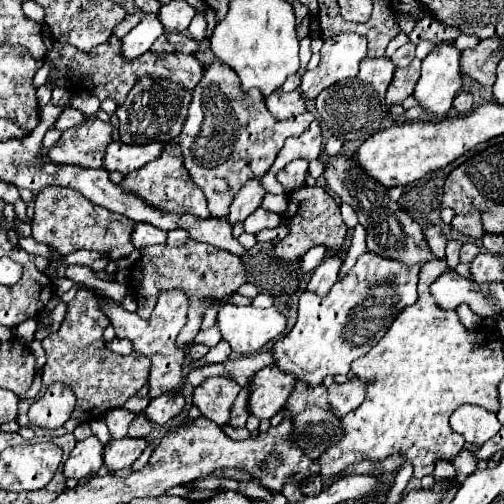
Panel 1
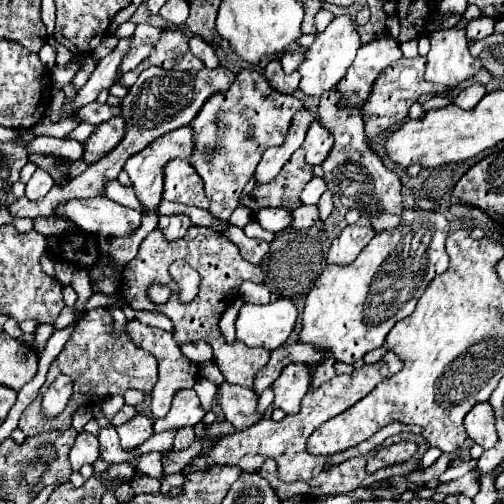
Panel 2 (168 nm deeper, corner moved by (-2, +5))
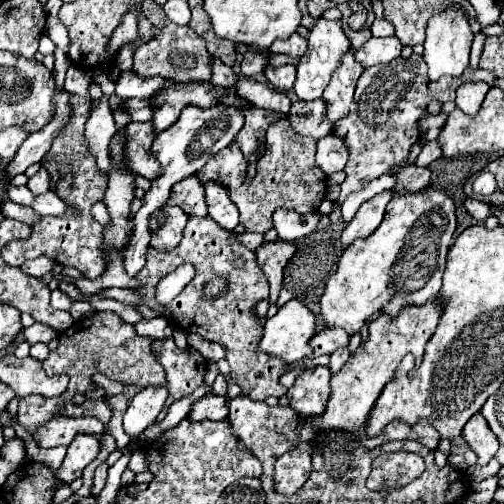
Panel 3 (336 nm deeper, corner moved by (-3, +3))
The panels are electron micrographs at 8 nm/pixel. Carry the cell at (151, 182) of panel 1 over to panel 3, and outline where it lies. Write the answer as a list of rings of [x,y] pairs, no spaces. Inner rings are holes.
[[[189,175],[189,177],[181,179],[181,183],[175,183],[167,203],[181,207],[187,215],[207,217],[205,191],[203,191],[203,183],[197,179],[197,175]]]

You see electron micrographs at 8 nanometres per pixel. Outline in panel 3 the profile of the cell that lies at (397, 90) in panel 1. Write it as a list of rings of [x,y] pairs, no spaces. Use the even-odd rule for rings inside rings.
[[[411,55],[409,59],[393,59],[387,65],[375,65],[363,71],[363,75],[357,81],[355,89],[355,99],[349,115],[341,119],[335,127],[335,135],[343,139],[345,147],[349,149],[349,161],[345,165],[347,179],[341,183],[341,195],[335,201],[335,207],[341,207],[345,197],[353,191],[363,189],[369,185],[373,179],[381,177],[384,173],[390,173],[394,167],[399,170],[393,176],[397,179],[395,187],[391,193],[417,193],[423,191],[431,185],[431,171],[428,168],[417,167],[416,165],[403,165],[409,157],[411,145],[419,139],[417,131],[417,121],[425,115],[427,103],[431,99],[437,101],[455,101],[455,91],[467,81],[485,81],[493,85],[495,77],[483,69],[469,69],[465,75],[451,79],[451,77],[441,77],[439,81],[429,81],[427,77],[427,67],[423,57]]]

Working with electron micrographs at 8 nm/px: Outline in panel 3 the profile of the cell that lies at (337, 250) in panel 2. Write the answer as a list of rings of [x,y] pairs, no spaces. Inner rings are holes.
[[[383,191],[377,197],[365,201],[355,213],[353,221],[341,233],[341,247],[347,249],[355,239],[367,239],[379,225],[385,215],[385,207],[391,201],[391,193]]]

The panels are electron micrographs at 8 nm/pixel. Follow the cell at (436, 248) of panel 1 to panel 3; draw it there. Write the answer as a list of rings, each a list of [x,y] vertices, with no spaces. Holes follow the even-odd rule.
[[[433,187],[419,193],[397,193],[387,205],[385,219],[379,229],[367,239],[357,239],[339,259],[337,271],[327,279],[319,299],[325,327],[341,327],[349,335],[361,331],[365,321],[377,311],[381,315],[397,315],[403,307],[425,305],[441,289],[441,277],[447,261],[447,251],[455,233],[455,203],[443,191]]]

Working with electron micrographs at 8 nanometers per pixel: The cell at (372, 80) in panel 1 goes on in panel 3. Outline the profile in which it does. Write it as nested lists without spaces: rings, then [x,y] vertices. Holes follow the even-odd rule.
[[[371,37],[359,51],[355,51],[355,59],[367,69],[397,59],[401,55],[401,49],[403,45],[397,37]]]

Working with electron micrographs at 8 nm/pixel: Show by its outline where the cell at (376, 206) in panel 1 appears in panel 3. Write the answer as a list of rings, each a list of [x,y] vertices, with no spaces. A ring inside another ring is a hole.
[[[347,53],[333,73],[329,85],[326,87],[322,98],[327,104],[325,115],[337,127],[337,121],[341,121],[353,103],[353,91],[359,75],[363,73],[363,67],[353,59],[353,53]]]

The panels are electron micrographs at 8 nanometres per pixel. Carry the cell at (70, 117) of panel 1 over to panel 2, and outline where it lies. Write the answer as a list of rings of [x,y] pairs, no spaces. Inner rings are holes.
[[[96,101],[76,111],[76,117],[80,117],[82,121],[88,121],[90,125],[100,125],[116,115],[120,115],[120,105],[108,105],[108,103],[96,103]]]

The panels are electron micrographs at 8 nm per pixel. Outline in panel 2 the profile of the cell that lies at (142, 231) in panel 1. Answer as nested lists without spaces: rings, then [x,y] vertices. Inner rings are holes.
[[[108,197],[70,199],[68,203],[60,203],[54,215],[102,237],[124,237],[140,225],[140,211],[114,203]]]

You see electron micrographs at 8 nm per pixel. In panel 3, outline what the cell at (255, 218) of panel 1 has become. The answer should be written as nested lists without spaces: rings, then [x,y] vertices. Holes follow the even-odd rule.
[[[277,209],[273,213],[273,229],[277,231],[279,239],[295,241],[295,239],[305,237],[307,233],[311,233],[317,227],[319,219],[321,217],[317,213],[299,215],[299,213],[289,211],[289,209]]]

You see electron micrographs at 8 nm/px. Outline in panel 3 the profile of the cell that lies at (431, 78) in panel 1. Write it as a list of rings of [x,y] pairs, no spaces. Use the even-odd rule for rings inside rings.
[[[449,7],[445,13],[431,17],[429,25],[427,25],[427,39],[423,43],[425,45],[423,59],[429,67],[429,79],[437,81],[439,77],[445,77],[445,75],[449,75],[449,77],[463,75],[463,71],[469,67],[471,41],[473,41],[473,33],[471,33],[469,23],[461,9]]]

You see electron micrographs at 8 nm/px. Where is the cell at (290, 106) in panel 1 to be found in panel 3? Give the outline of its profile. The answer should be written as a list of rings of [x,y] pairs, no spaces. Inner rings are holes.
[[[283,65],[279,69],[271,69],[267,67],[265,69],[265,77],[267,81],[277,89],[277,91],[291,91],[293,89],[293,83],[295,83],[295,65]]]

